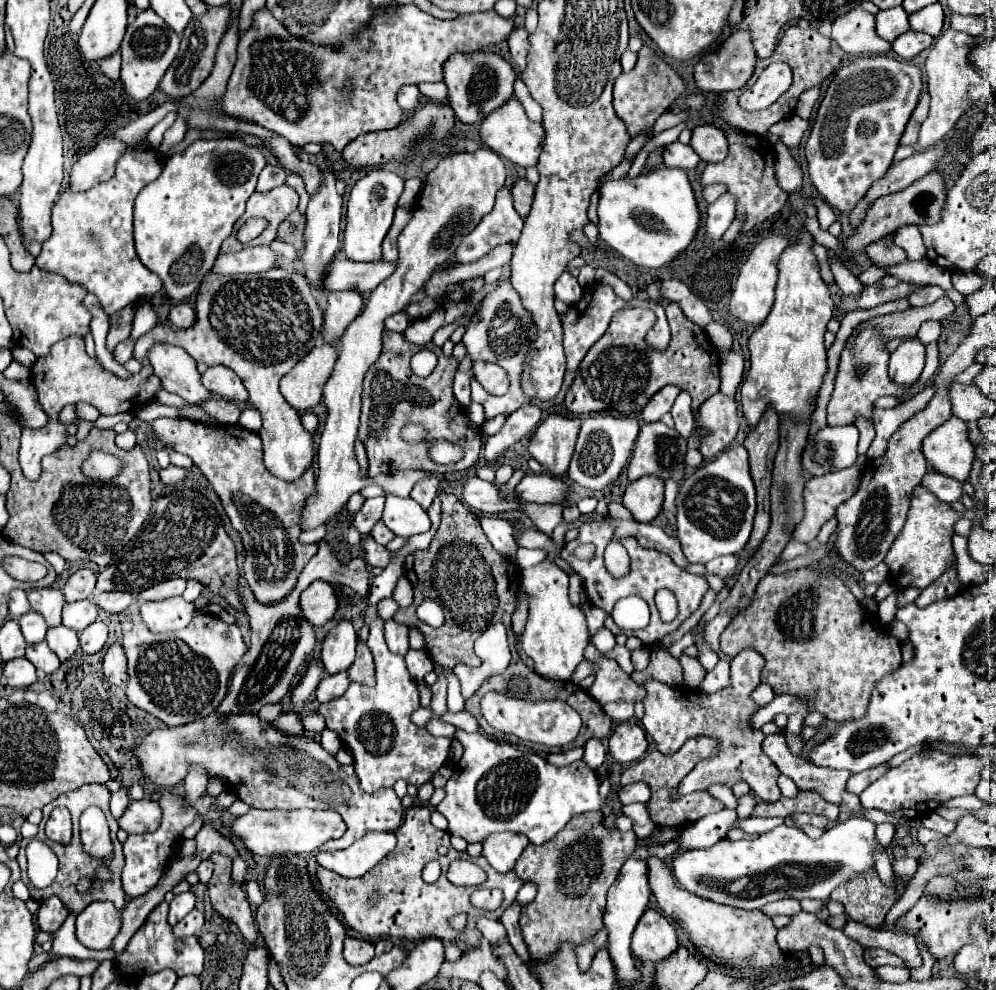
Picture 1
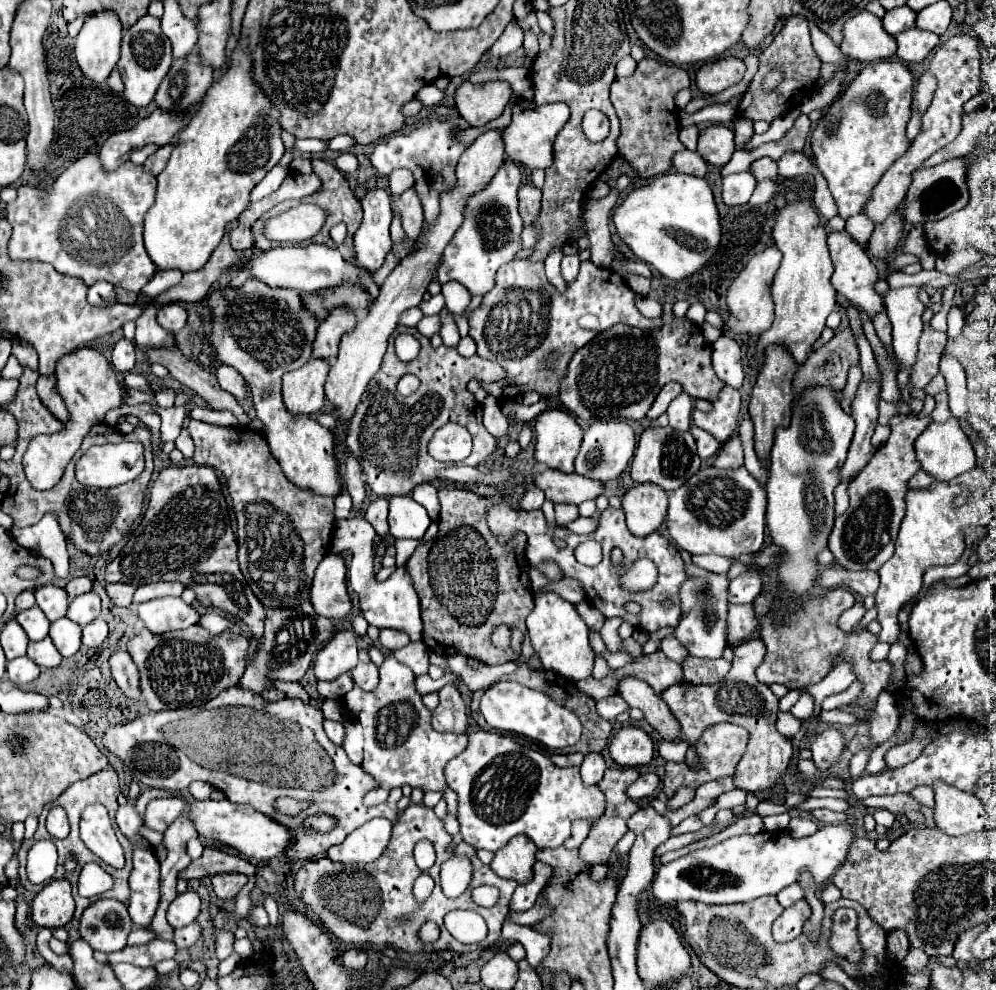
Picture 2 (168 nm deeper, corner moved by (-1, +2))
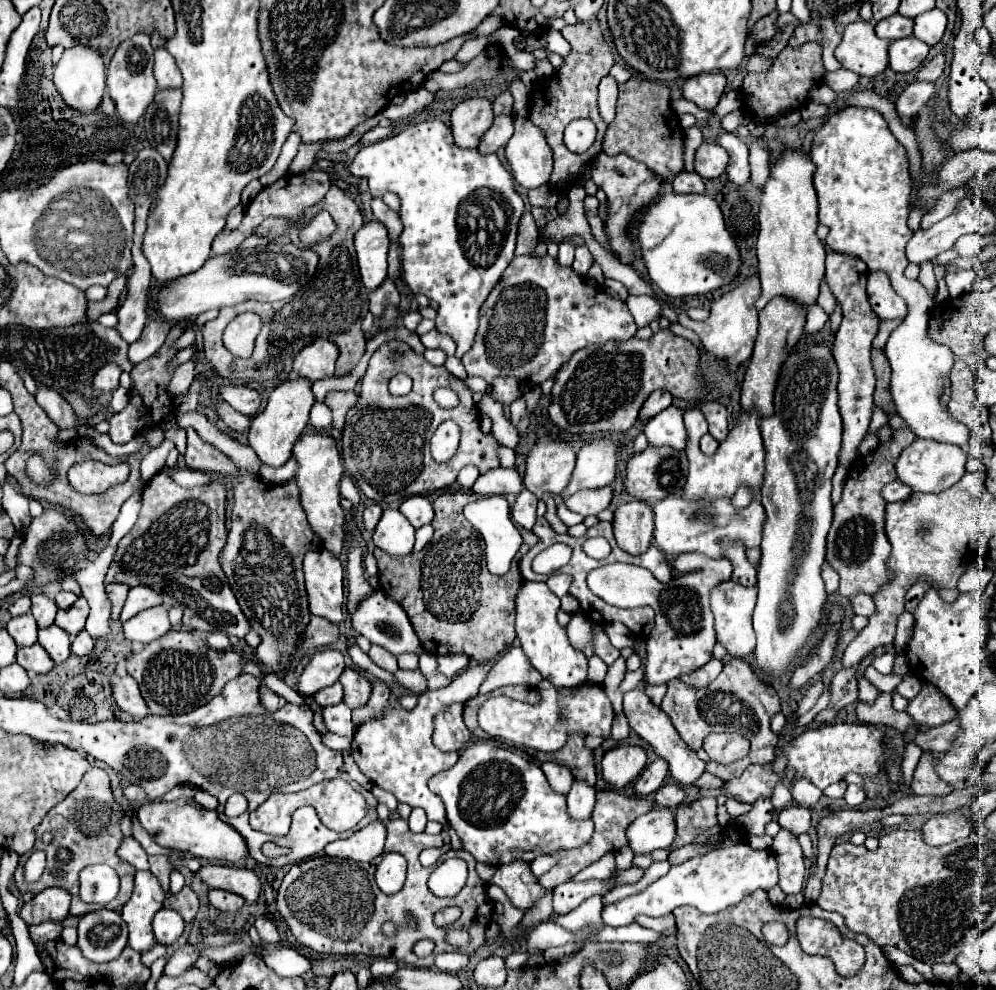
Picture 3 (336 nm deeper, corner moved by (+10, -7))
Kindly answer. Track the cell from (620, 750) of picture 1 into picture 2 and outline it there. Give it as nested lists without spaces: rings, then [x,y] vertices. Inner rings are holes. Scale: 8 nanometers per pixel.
[[[626,725],[612,737],[610,755],[622,767],[648,765],[654,757],[654,743],[640,727]]]

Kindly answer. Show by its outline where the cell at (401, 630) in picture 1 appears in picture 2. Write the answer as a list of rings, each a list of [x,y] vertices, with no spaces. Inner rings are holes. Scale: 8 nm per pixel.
[[[382,629],[380,631],[380,637],[378,637],[378,645],[382,647],[382,651],[386,653],[392,653],[396,649],[402,649],[410,643],[408,635],[404,631],[398,631],[398,629]]]

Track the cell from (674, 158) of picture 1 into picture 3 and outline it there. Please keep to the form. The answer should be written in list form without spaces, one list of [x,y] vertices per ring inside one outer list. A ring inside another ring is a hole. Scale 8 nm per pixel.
[[[679,172],[673,178],[673,190],[681,192],[681,194],[689,194],[689,192],[703,192],[705,184],[701,180],[701,176],[697,172]]]

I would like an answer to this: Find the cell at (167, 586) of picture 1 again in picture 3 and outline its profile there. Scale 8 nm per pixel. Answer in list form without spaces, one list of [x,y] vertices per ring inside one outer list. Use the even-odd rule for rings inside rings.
[[[149,586],[131,588],[129,596],[127,596],[127,602],[123,606],[123,612],[121,612],[121,622],[127,622],[137,612],[153,608],[153,606],[159,606],[159,604],[163,604],[161,596],[155,590],[149,590]]]

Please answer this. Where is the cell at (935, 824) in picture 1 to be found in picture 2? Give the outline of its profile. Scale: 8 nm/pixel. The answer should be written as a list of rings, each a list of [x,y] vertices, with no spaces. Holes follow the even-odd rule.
[[[914,787],[910,791],[910,795],[920,803],[920,805],[926,805],[926,807],[932,807],[934,805],[934,791],[932,787]]]

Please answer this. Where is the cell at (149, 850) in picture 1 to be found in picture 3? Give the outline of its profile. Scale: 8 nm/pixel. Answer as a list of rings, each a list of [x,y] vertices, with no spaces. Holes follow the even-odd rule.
[[[151,872],[135,874],[135,888],[121,916],[129,926],[129,946],[137,952],[147,952],[153,946],[153,916],[163,908],[165,892]]]

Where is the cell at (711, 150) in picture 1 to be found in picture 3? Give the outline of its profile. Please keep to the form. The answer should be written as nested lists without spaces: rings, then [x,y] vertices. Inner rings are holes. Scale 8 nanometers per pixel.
[[[703,142],[695,152],[695,172],[701,178],[717,178],[727,166],[725,150],[715,142]]]

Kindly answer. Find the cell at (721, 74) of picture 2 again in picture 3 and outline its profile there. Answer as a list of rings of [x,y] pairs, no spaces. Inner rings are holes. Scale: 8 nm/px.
[[[721,72],[711,74],[699,74],[689,78],[683,84],[683,98],[689,102],[695,102],[703,110],[713,110],[725,92],[727,78]]]

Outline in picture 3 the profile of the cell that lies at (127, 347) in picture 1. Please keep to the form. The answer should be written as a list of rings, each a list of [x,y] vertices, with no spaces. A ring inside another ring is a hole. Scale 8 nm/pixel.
[[[107,362],[97,374],[95,374],[95,380],[93,380],[93,386],[107,392],[107,390],[115,390],[119,386],[119,376],[121,376],[121,368],[113,362]]]

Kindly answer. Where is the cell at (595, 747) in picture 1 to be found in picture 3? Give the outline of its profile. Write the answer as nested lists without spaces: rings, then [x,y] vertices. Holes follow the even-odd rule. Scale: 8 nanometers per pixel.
[[[575,780],[569,794],[567,794],[567,810],[573,818],[589,818],[595,804],[595,788],[589,786],[585,780]]]

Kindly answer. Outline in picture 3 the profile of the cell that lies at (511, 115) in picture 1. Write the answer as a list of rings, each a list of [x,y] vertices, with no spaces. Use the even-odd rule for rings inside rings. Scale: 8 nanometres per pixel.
[[[515,116],[515,134],[505,146],[505,158],[513,170],[513,178],[531,190],[549,182],[553,160],[547,138],[529,118]]]

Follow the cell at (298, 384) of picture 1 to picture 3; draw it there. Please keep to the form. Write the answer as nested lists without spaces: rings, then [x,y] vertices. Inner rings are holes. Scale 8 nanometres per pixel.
[[[301,376],[289,378],[287,382],[273,388],[273,392],[269,394],[265,410],[251,420],[249,446],[255,450],[255,454],[259,456],[259,460],[263,464],[281,466],[291,458],[293,442],[299,438],[301,430],[307,426],[309,412],[311,412],[311,406],[315,402],[315,394],[313,394],[311,386],[313,386],[313,382],[307,378],[301,378]]]

